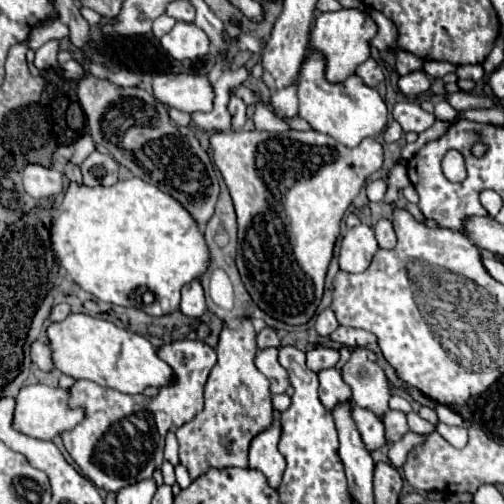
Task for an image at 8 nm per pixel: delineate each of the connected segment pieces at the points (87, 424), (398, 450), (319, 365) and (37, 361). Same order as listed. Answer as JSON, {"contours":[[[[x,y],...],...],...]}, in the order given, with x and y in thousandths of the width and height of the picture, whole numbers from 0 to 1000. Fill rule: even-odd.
{"contours":[[[[345,677],[345,681],[329,681],[313,692],[313,708],[321,716],[329,716],[341,736],[341,764],[317,768],[310,792],[290,788],[290,784],[246,784],[234,780],[226,772],[210,772],[198,764],[187,764],[183,756],[151,756],[139,772],[135,772],[135,804],[139,812],[163,812],[167,815],[167,831],[163,839],[155,839],[147,851],[127,855],[119,867],[127,875],[131,895],[139,899],[139,907],[147,911],[147,919],[159,927],[159,935],[198,970],[206,974],[238,974],[250,962],[262,962],[278,950],[294,950],[302,946],[306,931],[321,923],[325,915],[325,867],[337,851],[353,851],[365,839],[381,835],[405,804],[405,764],[413,756],[413,744],[421,736],[421,728],[429,724],[429,696],[409,685],[405,677]]],[[[810,855],[794,875],[786,875],[786,879],[778,879],[778,883],[774,883],[774,895],[770,895],[774,919],[778,919],[782,927],[790,927],[790,931],[794,931],[794,927],[802,923],[802,915],[806,915],[810,895],[813,895],[825,879],[841,879],[841,875],[845,875],[845,867],[849,867],[849,863],[829,863],[829,859]]],[[[623,688],[607,696],[607,728],[619,736],[663,728],[675,716],[675,700],[659,688]]],[[[67,677],[60,688],[60,712],[67,724],[75,724],[83,736],[103,736],[107,724],[99,716],[99,692],[87,677]]]]}

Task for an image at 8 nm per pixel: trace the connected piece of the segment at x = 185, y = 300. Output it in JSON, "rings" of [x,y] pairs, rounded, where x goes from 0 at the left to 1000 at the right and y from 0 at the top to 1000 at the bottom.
{"rings":[[[393,554],[369,562],[361,569],[361,593],[357,593],[357,617],[373,629],[397,629],[409,617],[405,577]]]}

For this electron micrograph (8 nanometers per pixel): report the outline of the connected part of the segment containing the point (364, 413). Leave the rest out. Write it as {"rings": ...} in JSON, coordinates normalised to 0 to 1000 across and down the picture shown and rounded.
{"rings":[[[702,808],[698,827],[702,827],[706,847],[710,847],[714,863],[718,863],[722,883],[726,883],[734,895],[758,887],[754,875],[766,873],[764,849],[754,827],[750,827],[742,815],[722,812],[722,808]]]}

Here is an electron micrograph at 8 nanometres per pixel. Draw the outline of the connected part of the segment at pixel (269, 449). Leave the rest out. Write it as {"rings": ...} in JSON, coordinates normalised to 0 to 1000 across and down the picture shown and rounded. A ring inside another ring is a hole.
{"rings":[[[544,812],[544,835],[536,839],[532,851],[512,859],[496,875],[492,899],[496,927],[520,935],[540,966],[556,962],[560,931],[567,927],[567,915],[552,895],[552,875],[556,875],[556,815]]]}

